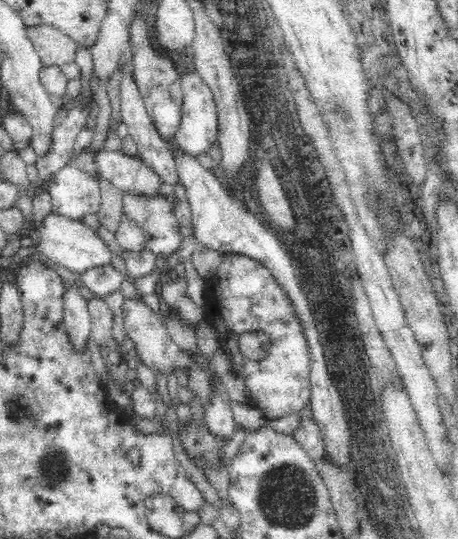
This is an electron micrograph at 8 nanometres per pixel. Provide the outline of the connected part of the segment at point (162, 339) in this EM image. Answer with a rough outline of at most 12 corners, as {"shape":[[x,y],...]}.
{"shape":[[125,300],[124,329],[139,365],[154,376],[186,373],[202,412],[223,385],[222,346],[204,322],[195,349],[178,348],[142,300]]}

